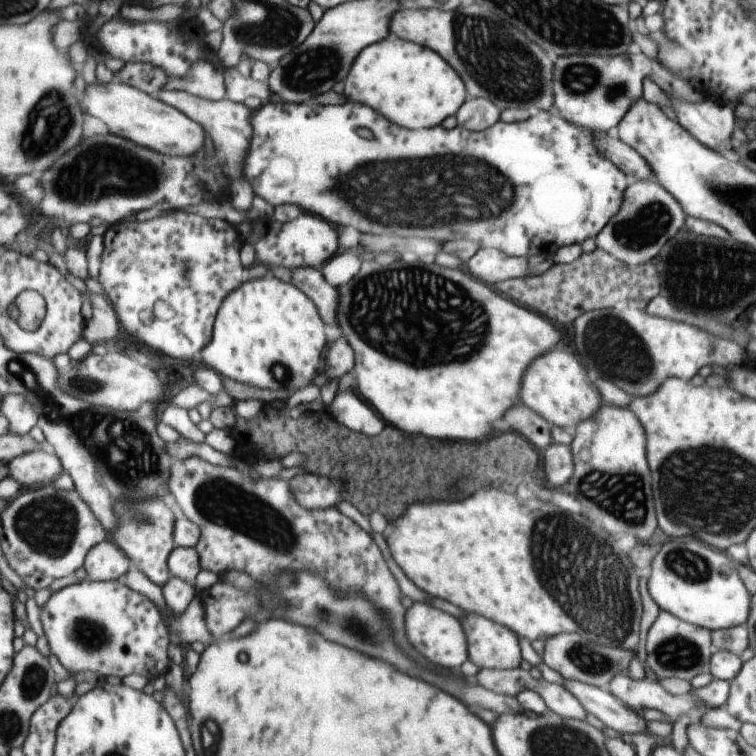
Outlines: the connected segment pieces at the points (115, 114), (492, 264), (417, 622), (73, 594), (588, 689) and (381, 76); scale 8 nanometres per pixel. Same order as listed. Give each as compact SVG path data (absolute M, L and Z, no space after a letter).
M117 79L110 84L97 82L86 86L84 95L80 95L86 112L99 118L114 135L119 135L157 154L193 156L193 152L203 148L204 128L197 121L187 118L182 112L167 106L164 102L149 98L145 92L137 90L136 87L121 83Z
M479 250L467 261L465 266L474 278L481 278L482 282L491 282L494 285L507 276L533 276L543 274L554 263L552 258L543 258L539 254L529 256L505 256L497 250Z
M412 602L404 610L405 638L415 648L417 654L427 658L431 665L441 666L448 670L458 670L459 666L468 659L468 636L464 627L453 616L431 605Z
M123 578L114 581L81 581L59 589L41 610L41 622L50 652L70 672L89 670L105 678L139 674L153 681L159 675L164 675L169 666L167 626L161 612L145 596L127 588Z
M568 679L563 680L559 686L573 694L581 706L607 728L625 734L651 734L647 728L647 721L637 712L627 710L607 689Z
M390 37L365 46L349 68L343 95L349 102L373 106L389 122L403 128L437 126L456 114L468 99L464 81L456 70L430 47Z

